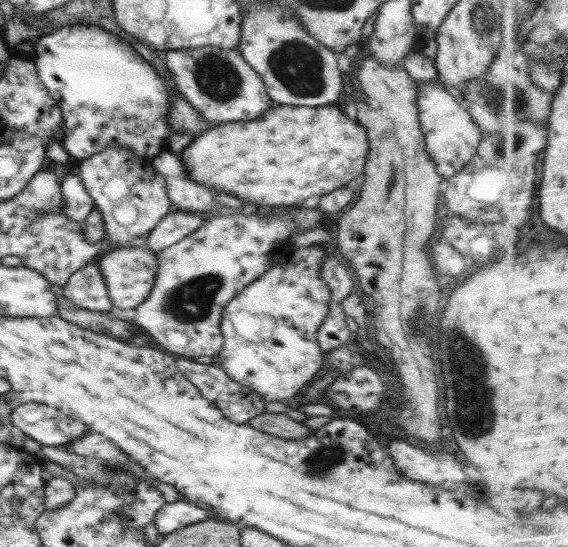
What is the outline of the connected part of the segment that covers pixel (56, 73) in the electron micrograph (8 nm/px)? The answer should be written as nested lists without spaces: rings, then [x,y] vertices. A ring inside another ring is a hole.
[[[85,22],[53,29],[36,43],[32,59],[42,84],[50,97],[62,110],[64,125],[60,143],[71,156],[73,165],[89,155],[100,152],[108,146],[122,146],[132,150],[136,156],[151,159],[160,154],[172,134],[170,128],[170,96],[168,87],[155,68],[152,67],[132,45],[118,35],[106,31],[99,25]]]

